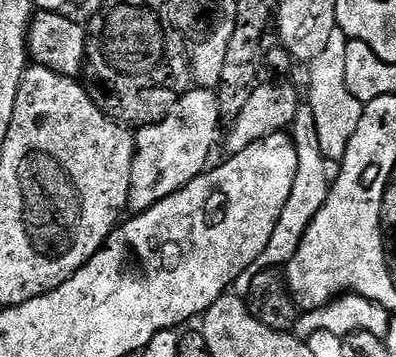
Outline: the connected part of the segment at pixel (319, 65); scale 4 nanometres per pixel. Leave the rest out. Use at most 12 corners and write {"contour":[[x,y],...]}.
{"contour":[[347,33],[309,64],[313,120],[328,163],[342,163],[364,103],[345,84]]}

